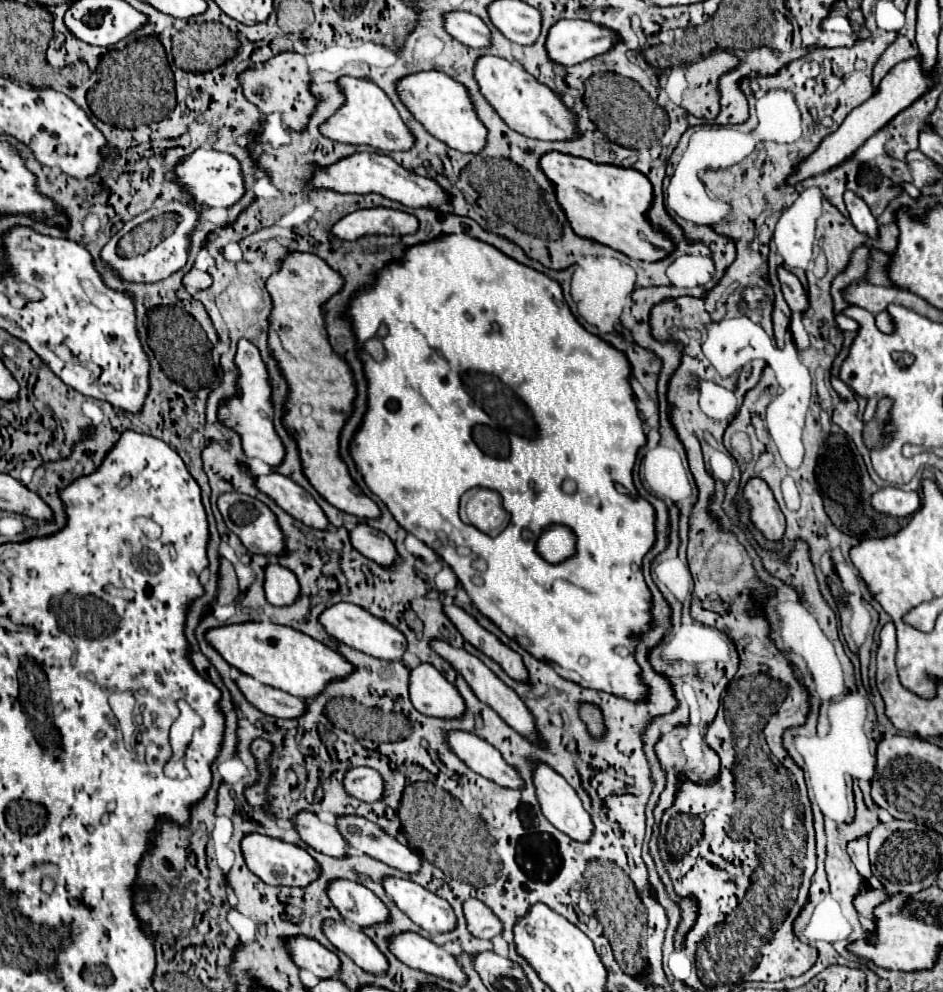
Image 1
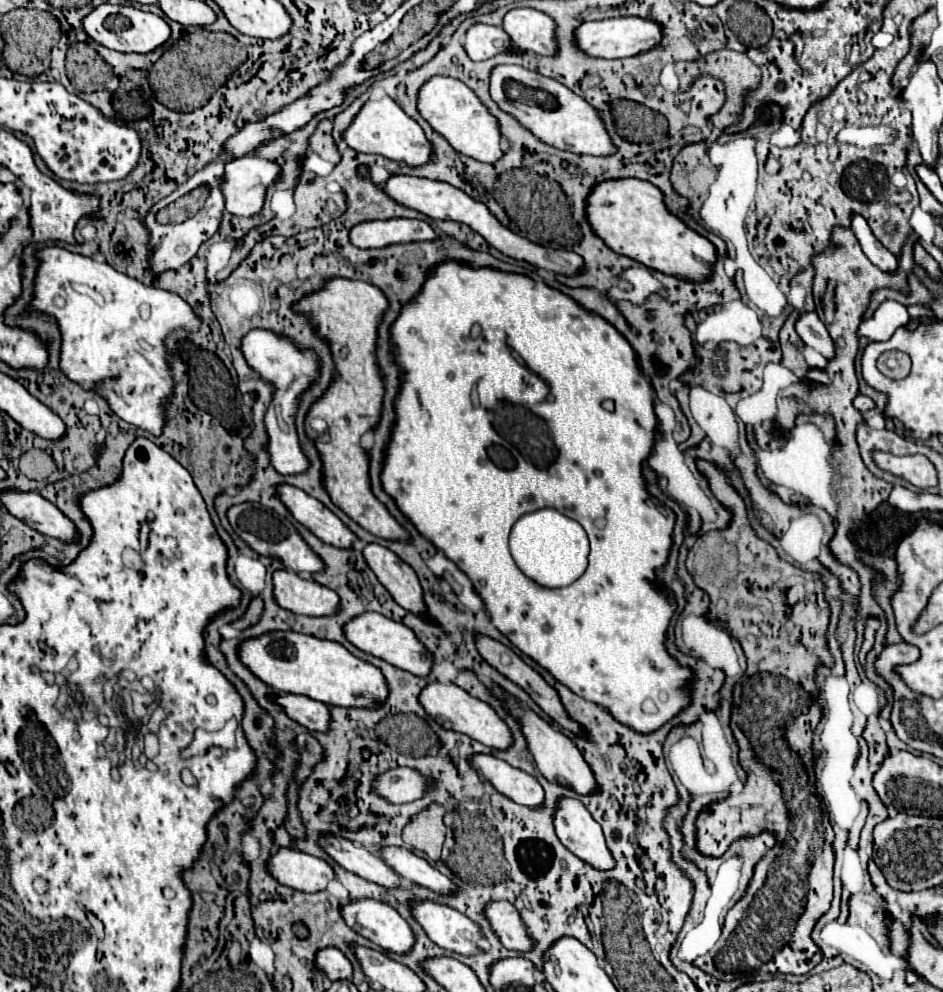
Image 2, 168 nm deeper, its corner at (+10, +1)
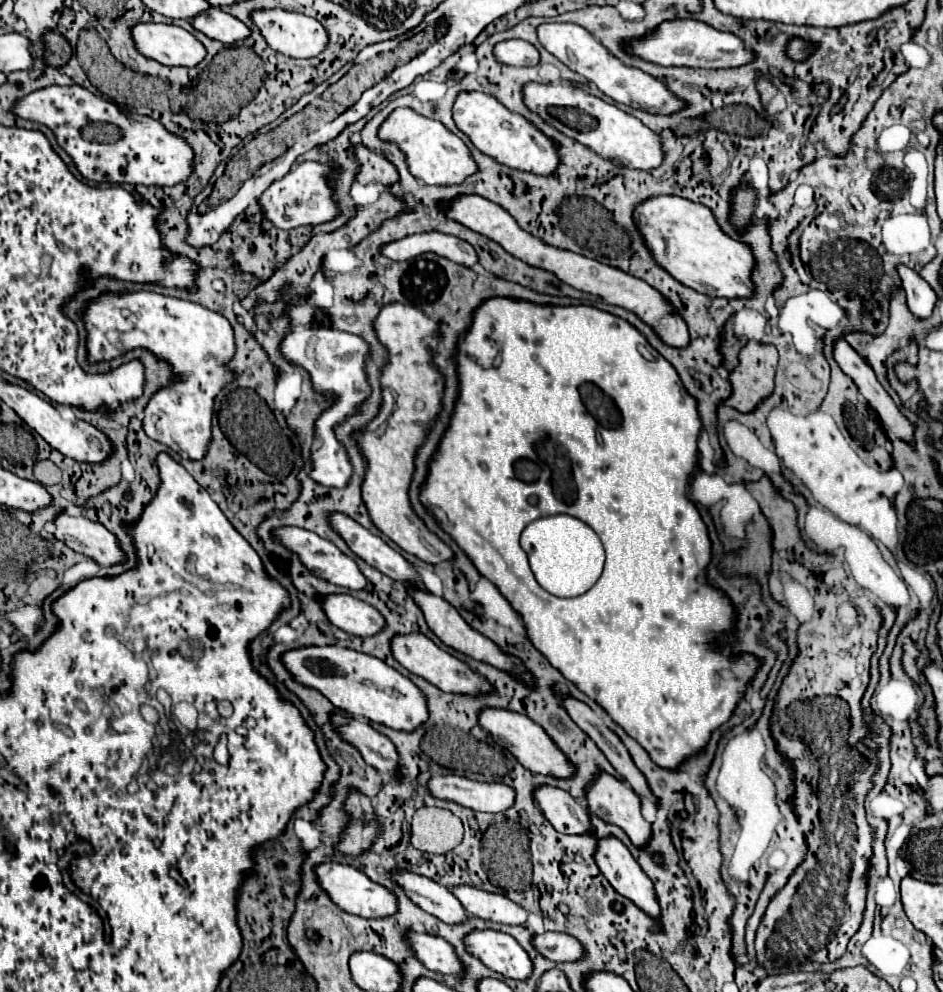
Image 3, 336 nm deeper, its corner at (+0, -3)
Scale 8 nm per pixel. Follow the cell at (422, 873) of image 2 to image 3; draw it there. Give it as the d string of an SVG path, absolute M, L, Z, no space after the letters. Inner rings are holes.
M465 884L453 886L449 892L463 904L469 914L483 920L501 924L523 924L527 920L527 912L519 904L511 902L505 894L493 894Z

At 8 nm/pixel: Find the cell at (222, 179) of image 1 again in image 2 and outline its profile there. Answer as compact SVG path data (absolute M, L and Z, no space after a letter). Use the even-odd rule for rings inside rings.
M245 156L225 166L225 210L233 216L257 216L265 202L269 186L279 182L281 166L277 162Z

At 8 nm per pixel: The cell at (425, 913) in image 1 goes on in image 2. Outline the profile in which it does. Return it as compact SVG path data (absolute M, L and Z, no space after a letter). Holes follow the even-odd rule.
M425 900L413 904L413 916L423 926L427 936L441 948L461 956L473 956L477 952L477 942L483 938L483 932L465 914Z

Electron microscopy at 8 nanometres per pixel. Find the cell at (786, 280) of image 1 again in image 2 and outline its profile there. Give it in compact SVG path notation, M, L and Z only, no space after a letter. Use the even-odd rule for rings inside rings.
M815 312L801 314L801 318L795 324L795 330L797 330L799 338L807 346L817 350L825 360L835 358L835 342L831 342L831 336L829 336L825 324L819 320L819 316Z

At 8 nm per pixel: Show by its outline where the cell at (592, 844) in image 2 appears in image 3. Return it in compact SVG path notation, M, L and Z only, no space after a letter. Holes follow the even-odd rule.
M599 838L593 852L593 860L599 866L601 874L619 894L635 902L649 916L659 914L659 904L651 880L645 876L645 872L639 868L639 864L619 838Z

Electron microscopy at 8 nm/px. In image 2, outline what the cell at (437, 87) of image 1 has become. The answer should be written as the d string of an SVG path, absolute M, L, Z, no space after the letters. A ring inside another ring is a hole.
M435 76L419 90L419 104L421 116L461 154L471 156L479 162L497 162L503 150L503 134L499 130L499 122L495 116L483 106L483 102L475 96L471 88L455 78Z

